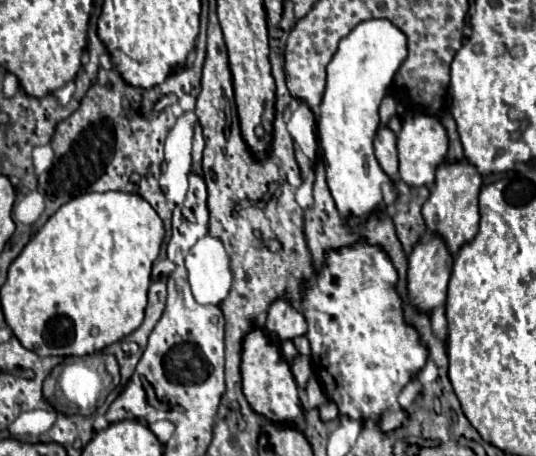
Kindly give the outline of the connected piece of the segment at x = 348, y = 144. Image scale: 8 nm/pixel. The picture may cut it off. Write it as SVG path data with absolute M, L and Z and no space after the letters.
M368 19L340 41L326 69L328 83L318 109L318 145L326 165L330 193L344 217L370 215L382 203L382 183L388 183L390 177L374 157L372 139L380 123L378 107L390 91L406 55L406 35L394 23L388 19Z

